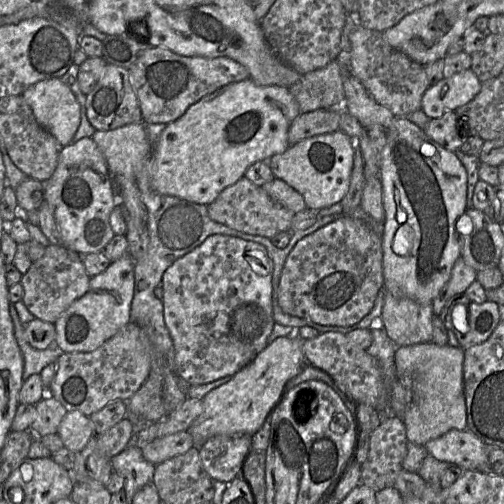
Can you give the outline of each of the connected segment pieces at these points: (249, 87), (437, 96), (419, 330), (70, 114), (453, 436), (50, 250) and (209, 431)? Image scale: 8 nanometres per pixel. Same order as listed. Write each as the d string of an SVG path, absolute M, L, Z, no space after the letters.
M250 78L228 84L191 105L180 118L165 126L165 129L161 133L158 143L152 152L150 185L160 194L175 196L193 203L208 206L218 197L223 189L233 185L244 177L246 170L252 164L259 161L268 161L271 156L285 152L290 146L288 142L288 129L292 121L299 115L299 105L288 88L275 85L260 86Z
M471 69L461 71L449 78L442 78L435 85L429 86L423 94L421 110L430 118L439 118L447 111L455 111L469 103L481 90L481 82Z
M385 291L380 319L396 346L431 342L433 317L432 304L422 304L412 298Z
M59 78L39 81L21 95L39 125L53 135L62 148L72 142L80 124L80 106Z
M452 429L424 446L437 460L464 470L482 470L486 467L487 447L467 429Z
M49 244L44 255L31 264L20 283L24 289L22 301L35 318L55 324L69 306L88 291L90 277L82 257L62 245Z
M279 337L269 343L249 364L240 369L229 382L213 389L202 399L203 411L187 430L193 438L194 446L200 449L209 438L216 435L253 435L256 433L263 426L269 412L282 398L286 383L298 375L306 363L301 338Z

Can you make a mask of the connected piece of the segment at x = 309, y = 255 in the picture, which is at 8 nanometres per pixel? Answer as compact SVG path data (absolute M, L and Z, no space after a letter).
M342 217L296 243L284 263L277 299L283 312L291 316L348 327L372 310L382 288L382 237L360 220Z

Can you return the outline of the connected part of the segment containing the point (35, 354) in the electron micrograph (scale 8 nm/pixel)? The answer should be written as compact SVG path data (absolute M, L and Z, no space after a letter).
M10 303L9 313L14 326L15 338L23 355L24 370L22 377L25 381L34 374L40 374L49 364L57 362L63 352L57 346L45 350L31 347L26 340L24 324L21 323L14 304Z

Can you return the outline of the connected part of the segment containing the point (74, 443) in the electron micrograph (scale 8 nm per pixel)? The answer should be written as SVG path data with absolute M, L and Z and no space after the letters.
M79 411L68 412L57 433L64 446L74 453L80 453L90 439L96 435L91 418Z

